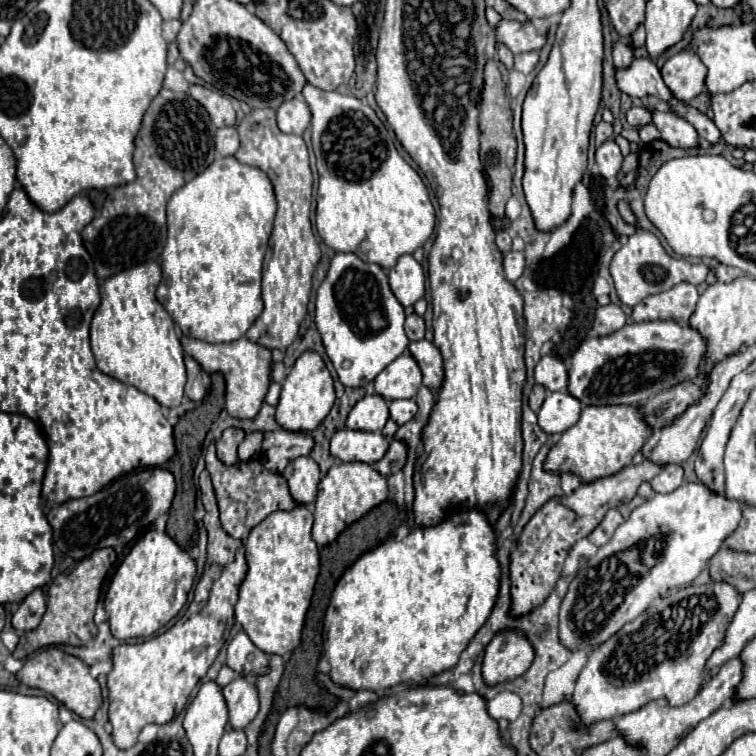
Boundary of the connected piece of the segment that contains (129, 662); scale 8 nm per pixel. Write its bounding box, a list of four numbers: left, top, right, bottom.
[108,472,248,750]

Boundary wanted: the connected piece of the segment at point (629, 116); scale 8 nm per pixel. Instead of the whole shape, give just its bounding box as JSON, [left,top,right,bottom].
[626,106,650,126]

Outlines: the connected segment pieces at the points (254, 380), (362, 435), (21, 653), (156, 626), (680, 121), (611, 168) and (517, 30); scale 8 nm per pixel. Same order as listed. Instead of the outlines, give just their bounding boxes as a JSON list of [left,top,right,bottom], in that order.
[[182,338,272,420],[330,430,390,464],[14,548,116,660],[104,530,196,640],[652,110,698,148],[596,140,622,178],[496,20,548,54]]

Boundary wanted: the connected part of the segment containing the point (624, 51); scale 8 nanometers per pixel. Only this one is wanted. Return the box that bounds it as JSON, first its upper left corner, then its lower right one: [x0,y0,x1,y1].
[612,42,632,66]

